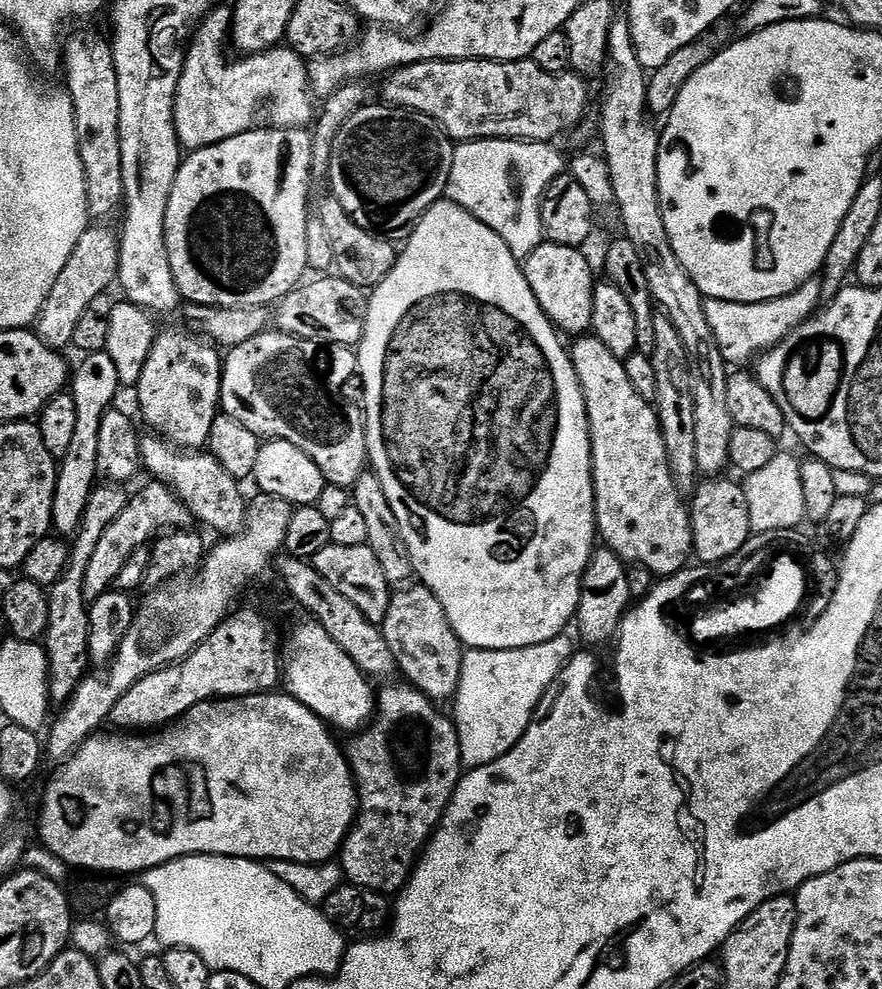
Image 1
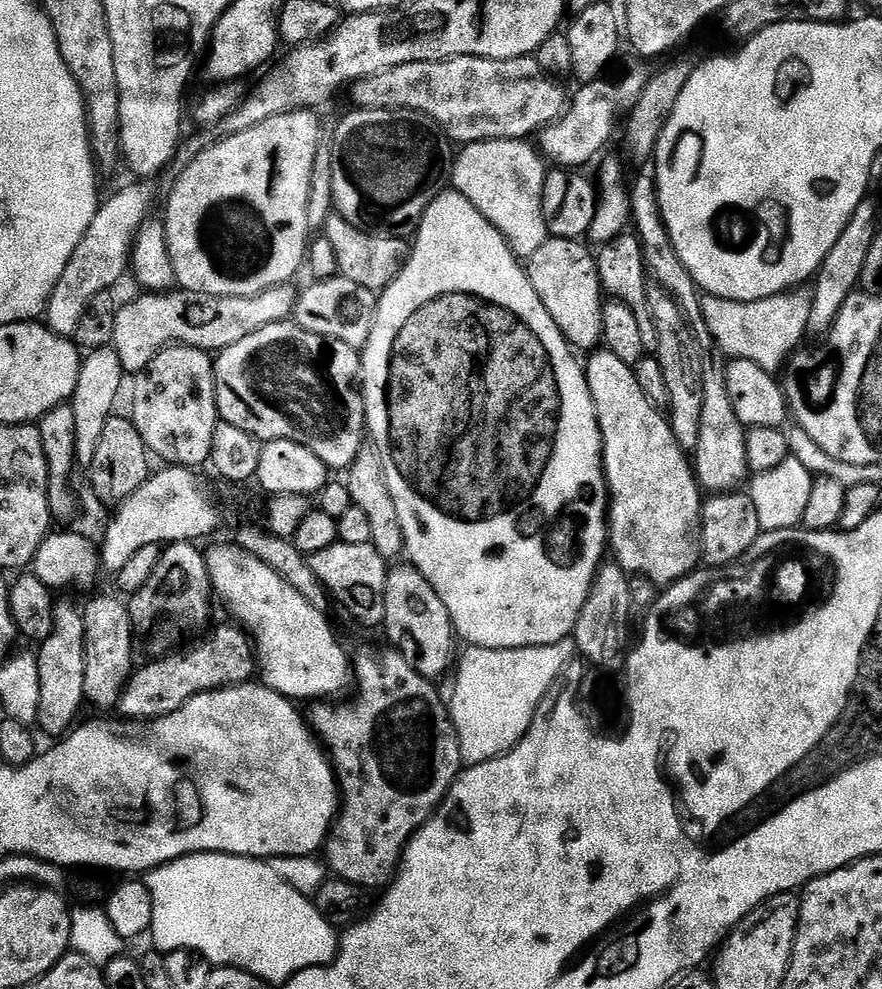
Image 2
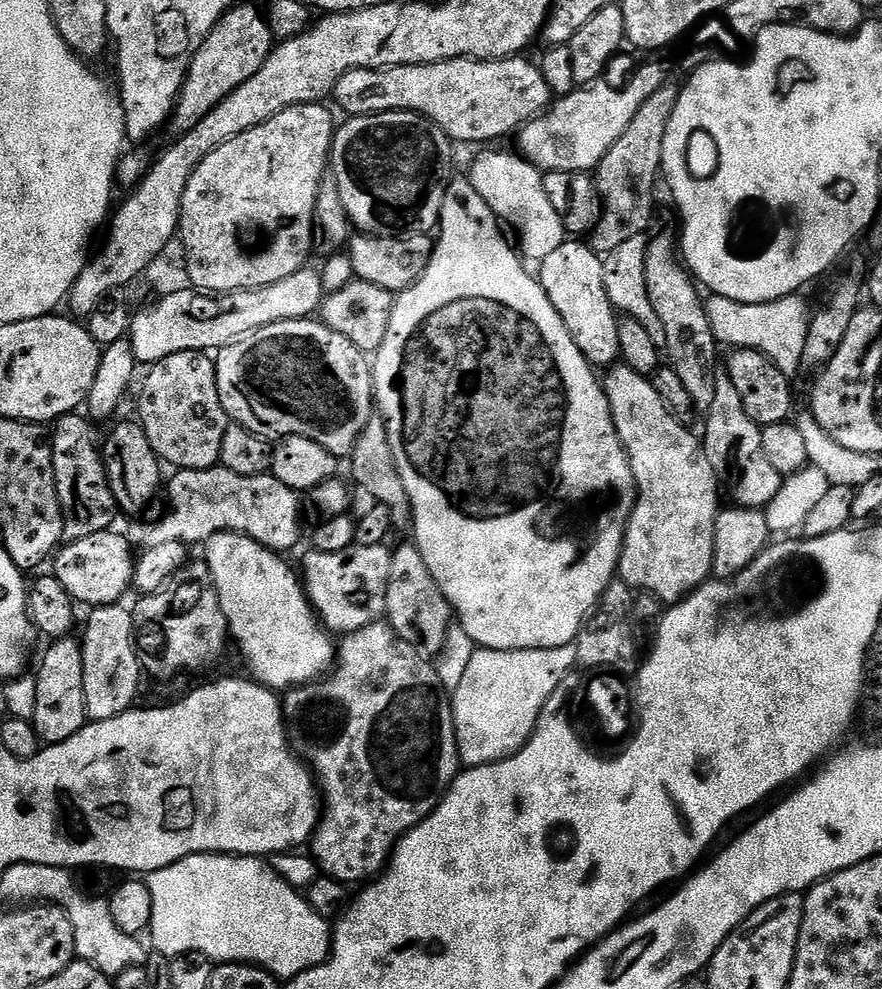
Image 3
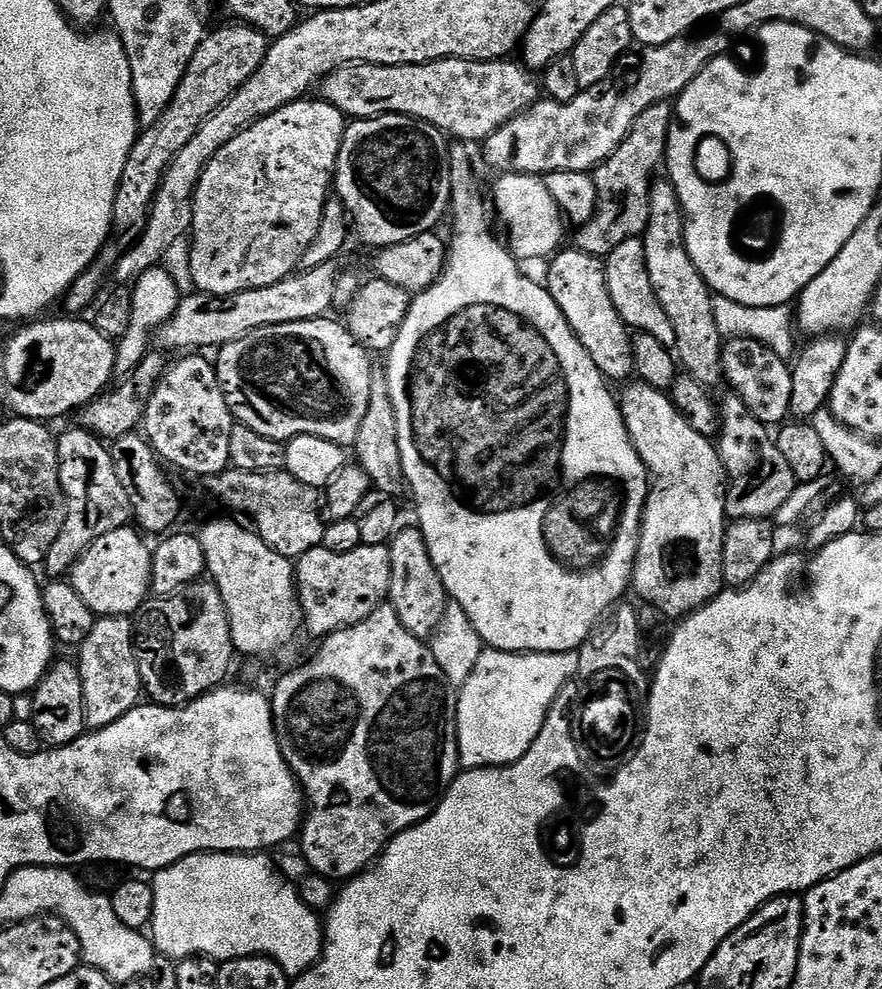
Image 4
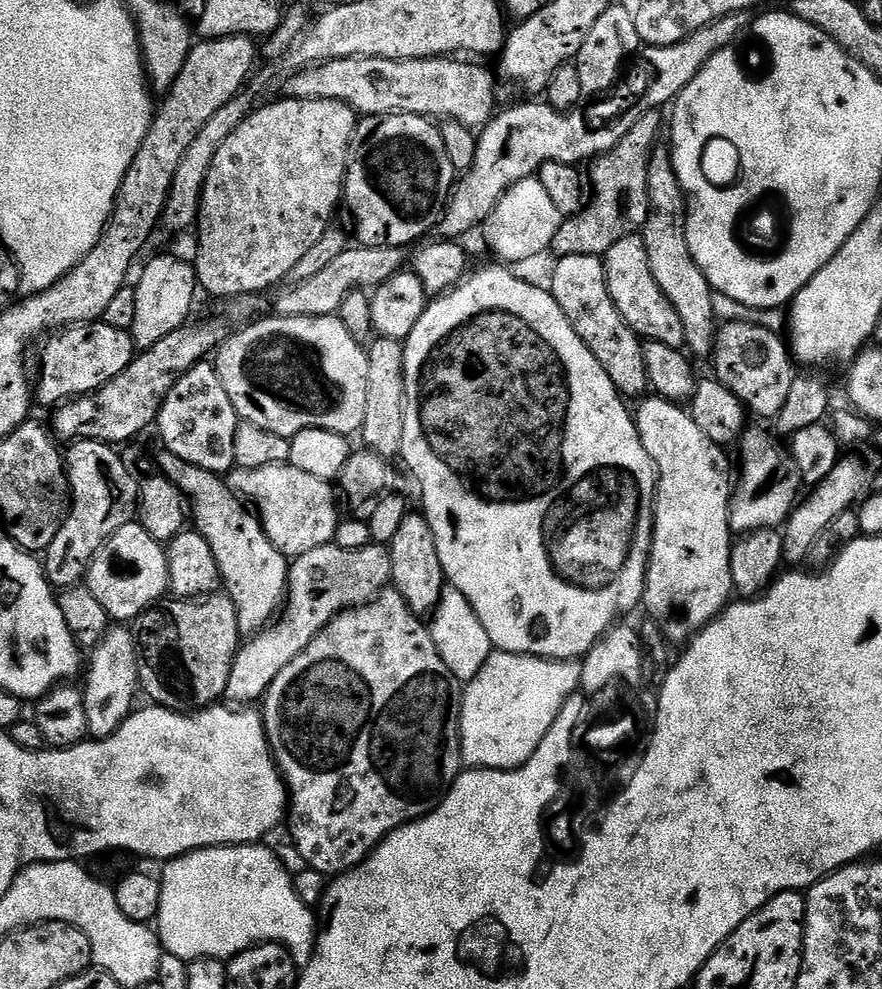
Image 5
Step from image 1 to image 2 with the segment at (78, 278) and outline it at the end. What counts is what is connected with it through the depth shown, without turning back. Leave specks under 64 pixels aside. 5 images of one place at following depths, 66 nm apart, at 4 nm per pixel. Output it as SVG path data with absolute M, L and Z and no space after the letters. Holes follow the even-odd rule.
M136 184L114 193L105 204L103 201L97 207L82 242L72 255L72 261L52 291L46 309L46 323L59 336L75 337L78 322L82 322L82 314L86 314L93 298L115 289L115 284L129 271L136 235L140 233L150 216L147 212L148 192L144 188L139 188L144 186Z

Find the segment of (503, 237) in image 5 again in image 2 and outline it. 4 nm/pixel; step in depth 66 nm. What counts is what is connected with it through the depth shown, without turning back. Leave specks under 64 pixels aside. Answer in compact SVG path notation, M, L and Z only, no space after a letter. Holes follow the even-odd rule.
M483 140L477 144L466 144L459 149L452 165L450 184L461 192L486 217L504 237L518 258L531 258L550 239L550 225L544 218L542 194L546 161L535 147L524 140Z

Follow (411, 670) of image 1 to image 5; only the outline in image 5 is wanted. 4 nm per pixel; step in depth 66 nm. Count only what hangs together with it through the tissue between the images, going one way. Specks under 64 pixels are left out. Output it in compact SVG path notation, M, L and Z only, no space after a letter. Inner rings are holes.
M405 515L397 533L388 545L390 566L392 567L391 587L404 599L409 611L417 614L431 613L446 590L444 571L438 562L436 547L432 541L432 531L423 515Z

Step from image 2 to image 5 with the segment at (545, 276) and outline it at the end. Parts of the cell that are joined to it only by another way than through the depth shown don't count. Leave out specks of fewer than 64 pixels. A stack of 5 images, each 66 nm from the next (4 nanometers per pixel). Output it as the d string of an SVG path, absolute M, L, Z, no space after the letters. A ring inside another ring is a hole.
M574 254L559 257L555 262L557 264L552 268L550 291L562 314L566 314L570 326L574 326L574 334L578 334L590 354L594 354L594 358L602 362L602 370L610 374L610 382L614 382L621 396L643 397L649 391L644 344L636 331L620 317L610 298L603 259L598 256Z

